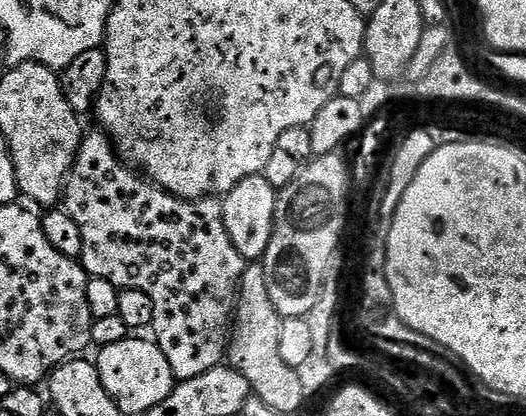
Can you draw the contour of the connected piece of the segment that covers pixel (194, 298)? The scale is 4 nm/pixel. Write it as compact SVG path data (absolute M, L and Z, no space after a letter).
M94 129L84 133L61 199L62 209L73 216L77 228L81 228L81 265L91 278L107 280L119 290L140 290L153 300L150 324L150 329L155 330L153 340L161 352L165 352L165 360L169 360L169 368L173 368L176 380L193 380L193 376L209 372L227 357L245 259L241 252L237 252L229 228L225 228L225 212L218 197L173 196L124 162L106 133Z

